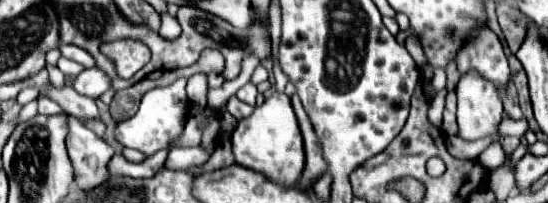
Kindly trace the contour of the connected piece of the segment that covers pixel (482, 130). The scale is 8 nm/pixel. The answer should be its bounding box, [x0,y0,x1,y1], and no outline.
[458,70,502,140]

